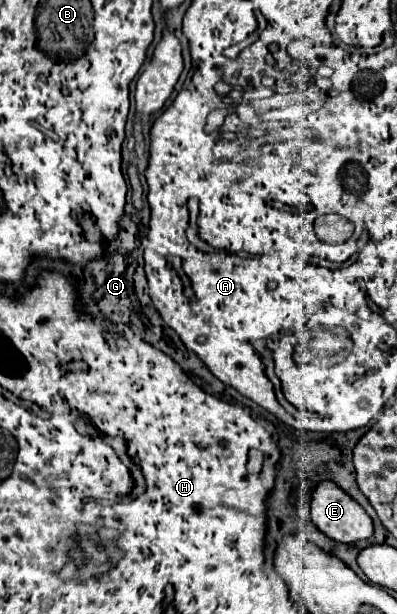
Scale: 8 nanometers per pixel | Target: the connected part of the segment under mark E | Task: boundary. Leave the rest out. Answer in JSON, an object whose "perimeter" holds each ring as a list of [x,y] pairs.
{"perimeter":[[[320,481],[316,485],[310,505],[312,505],[312,521],[314,521],[314,525],[334,541],[354,543],[354,541],[368,539],[372,535],[372,519],[368,517],[368,513],[362,509],[360,503],[356,503],[346,491],[342,491],[332,481]]]}

